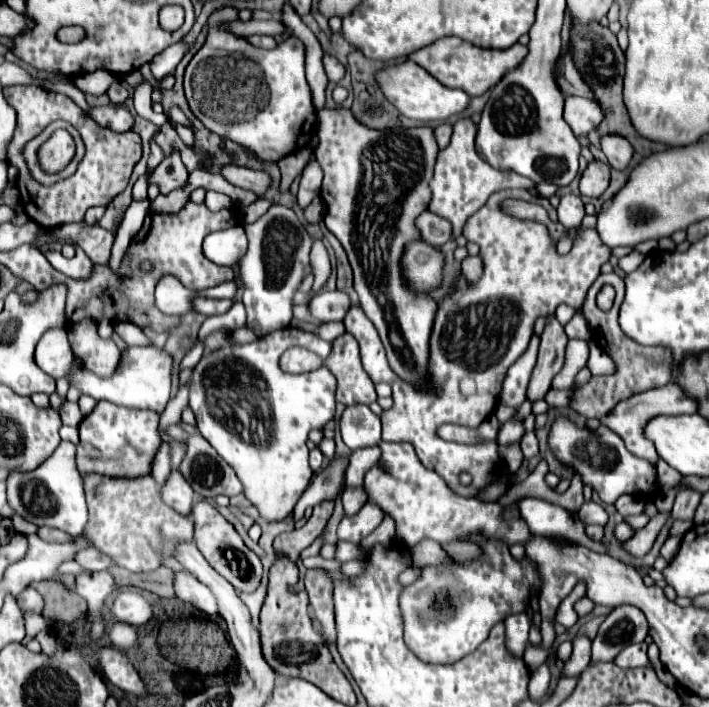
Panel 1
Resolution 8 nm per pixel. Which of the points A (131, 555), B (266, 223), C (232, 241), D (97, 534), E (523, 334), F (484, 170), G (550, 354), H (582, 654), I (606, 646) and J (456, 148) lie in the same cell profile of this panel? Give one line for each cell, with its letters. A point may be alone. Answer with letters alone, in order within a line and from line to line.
A D
B
C
E
F J
G
H
I

